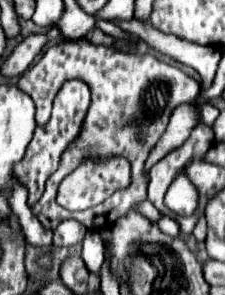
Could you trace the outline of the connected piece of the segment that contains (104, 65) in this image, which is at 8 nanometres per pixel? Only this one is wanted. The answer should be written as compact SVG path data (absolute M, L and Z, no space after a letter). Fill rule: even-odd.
M86 39L66 41L60 45L50 47L44 57L30 67L18 81L18 87L32 97L35 104L35 121L38 125L48 123L52 111L52 105L58 89L68 79L84 79L92 91L92 103L86 113L86 119L82 123L80 135L76 143L70 143L68 149L62 153L60 165L56 173L46 181L44 197L32 207L34 215L46 229L56 229L60 221L76 219L84 227L96 231L106 225L112 225L116 217L122 217L132 209L134 203L146 199L146 185L148 179L144 175L144 161L150 153L150 149L156 145L158 137L168 127L172 111L182 105L190 103L200 93L200 83L182 73L180 69L158 61L154 55L134 55L134 53L120 53L104 45L92 45ZM112 157L124 157L132 165L132 181L122 191L116 191L102 209L108 211L106 221L100 221L100 205L96 211L66 211L56 203L56 189L60 181L72 173L76 167L80 167L86 159L112 159Z

